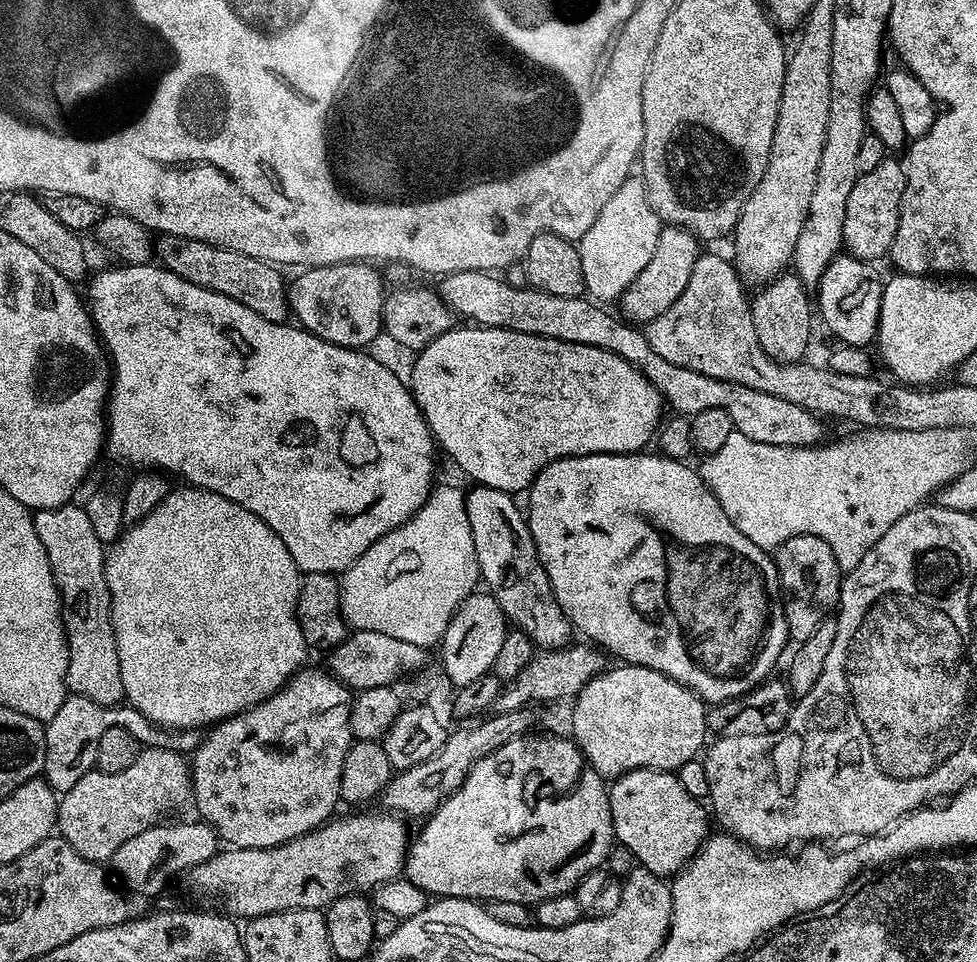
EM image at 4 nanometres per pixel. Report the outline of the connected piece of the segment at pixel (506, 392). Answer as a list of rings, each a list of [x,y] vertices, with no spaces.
[[[454,326],[446,334],[434,338],[424,348],[415,353],[416,361],[412,364],[410,387],[412,397],[416,399],[418,410],[432,431],[432,439],[441,453],[444,452],[472,479],[479,487],[502,490],[509,494],[523,493],[531,488],[534,478],[551,460],[560,460],[563,456],[585,456],[603,452],[638,452],[649,447],[648,439],[657,435],[662,424],[662,397],[656,385],[650,383],[626,358],[610,354],[598,346],[582,346],[574,342],[562,342],[554,338],[542,338],[534,334],[522,334],[509,328],[485,328],[483,326]]]

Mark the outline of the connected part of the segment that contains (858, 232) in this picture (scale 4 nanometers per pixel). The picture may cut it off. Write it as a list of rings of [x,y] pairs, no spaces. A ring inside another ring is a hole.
[[[895,158],[878,162],[874,170],[857,175],[854,190],[850,190],[850,198],[846,202],[846,218],[842,222],[843,247],[847,255],[880,262],[883,256],[885,259],[891,253],[894,234],[898,234],[898,218],[905,190],[906,168]]]

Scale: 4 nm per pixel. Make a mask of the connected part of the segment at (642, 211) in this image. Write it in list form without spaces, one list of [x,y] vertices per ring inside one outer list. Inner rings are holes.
[[[636,174],[629,175],[622,186],[618,186],[614,198],[604,200],[599,209],[594,226],[590,226],[590,230],[586,230],[584,237],[578,241],[584,291],[593,301],[616,302],[628,289],[630,282],[642,274],[646,262],[654,258],[662,221],[650,206],[643,179]]]

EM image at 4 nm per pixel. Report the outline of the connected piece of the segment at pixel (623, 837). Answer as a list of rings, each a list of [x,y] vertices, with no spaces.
[[[630,770],[611,781],[608,801],[615,839],[634,853],[639,867],[658,877],[671,878],[683,870],[710,835],[710,816],[705,805],[684,789],[676,772]]]

